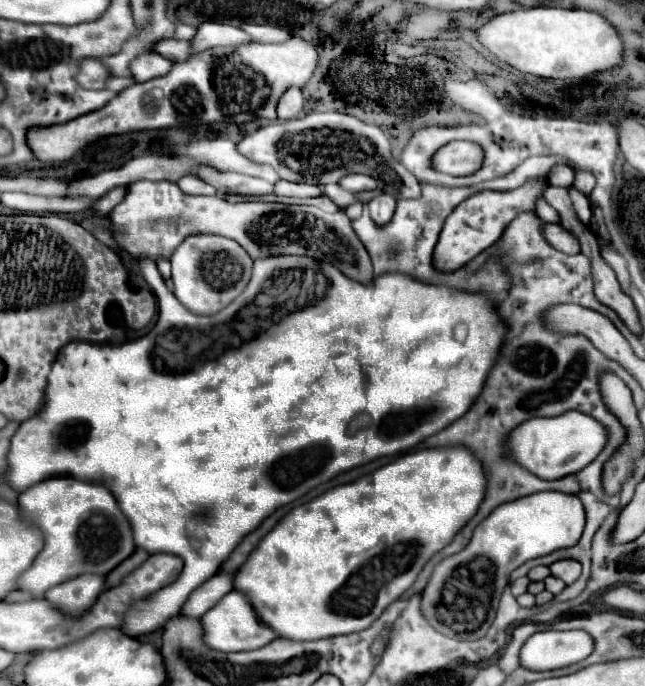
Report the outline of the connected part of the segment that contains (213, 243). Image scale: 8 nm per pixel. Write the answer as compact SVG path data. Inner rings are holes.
M191 234L171 256L173 294L193 314L215 314L245 290L251 266L251 256L235 240L219 234Z

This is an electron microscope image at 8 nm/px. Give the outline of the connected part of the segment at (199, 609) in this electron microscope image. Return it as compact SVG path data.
M227 574L227 576L213 576L205 584L201 584L195 592L191 592L187 602L181 606L181 616L201 618L209 608L213 608L213 604L217 604L217 600L221 596L231 592L229 576L231 574Z

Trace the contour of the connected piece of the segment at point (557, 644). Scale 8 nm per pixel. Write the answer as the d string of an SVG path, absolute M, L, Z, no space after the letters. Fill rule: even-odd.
M543 630L535 632L521 646L519 662L529 670L555 670L585 660L593 650L593 640L587 632Z

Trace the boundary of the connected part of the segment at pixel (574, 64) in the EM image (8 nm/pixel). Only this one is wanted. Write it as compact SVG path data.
M535 6L493 16L475 30L477 40L501 62L519 72L545 78L585 78L621 62L621 40L615 28L595 12Z

